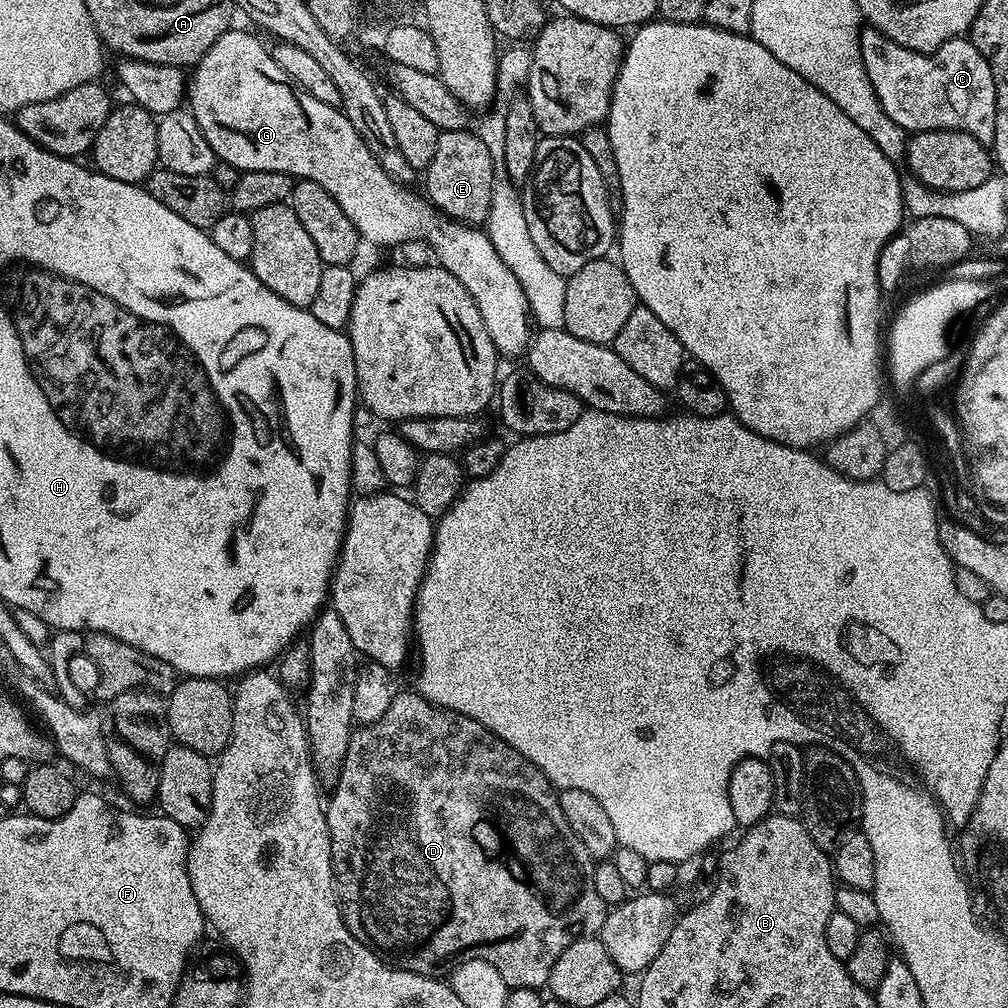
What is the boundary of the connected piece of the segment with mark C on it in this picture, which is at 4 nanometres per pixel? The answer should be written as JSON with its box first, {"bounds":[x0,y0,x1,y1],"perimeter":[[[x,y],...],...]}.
{"bounds":[860,26,996,146],"perimeter":[[[864,26],[860,29],[860,49],[882,110],[905,133],[954,130],[978,138],[985,146],[991,145],[996,117],[994,74],[971,39],[956,36],[933,52],[915,52],[898,46],[878,29]]]}

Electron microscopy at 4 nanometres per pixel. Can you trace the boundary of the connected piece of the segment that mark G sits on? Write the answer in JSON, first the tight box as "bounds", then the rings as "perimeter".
{"bounds":[186,30,534,357],"perimeter":[[[229,30],[220,35],[210,46],[200,63],[195,65],[193,74],[186,84],[186,104],[192,117],[198,122],[202,134],[206,134],[206,142],[214,150],[217,161],[224,161],[237,169],[239,173],[250,170],[278,170],[282,174],[318,182],[338,206],[342,206],[342,214],[354,222],[361,241],[372,244],[404,244],[407,240],[425,240],[437,256],[439,267],[445,268],[474,298],[478,306],[478,314],[482,314],[482,322],[486,326],[486,334],[494,342],[497,353],[501,357],[516,356],[527,349],[534,335],[534,321],[528,314],[526,294],[522,294],[522,286],[518,278],[502,258],[498,258],[498,250],[494,250],[494,242],[490,242],[487,231],[483,227],[461,224],[444,215],[435,204],[422,198],[411,187],[399,184],[370,154],[366,142],[350,126],[343,111],[337,105],[318,102],[314,94],[306,94],[274,62],[269,45],[264,45],[256,36],[248,32]]]}

